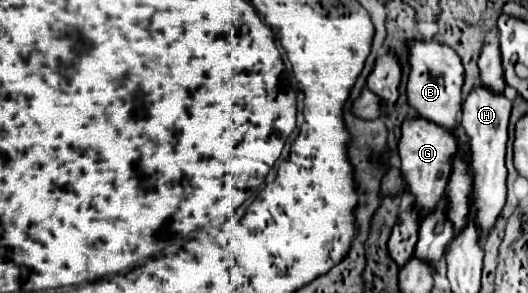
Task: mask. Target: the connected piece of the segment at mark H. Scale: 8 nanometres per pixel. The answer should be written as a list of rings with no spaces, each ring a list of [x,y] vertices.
[[[477,87],[469,93],[463,105],[461,125],[471,143],[471,169],[473,169],[473,211],[477,211],[477,227],[489,235],[493,223],[497,223],[499,213],[505,207],[507,197],[507,169],[505,169],[505,143],[507,143],[507,123],[511,113],[511,101],[497,95],[485,87]]]

